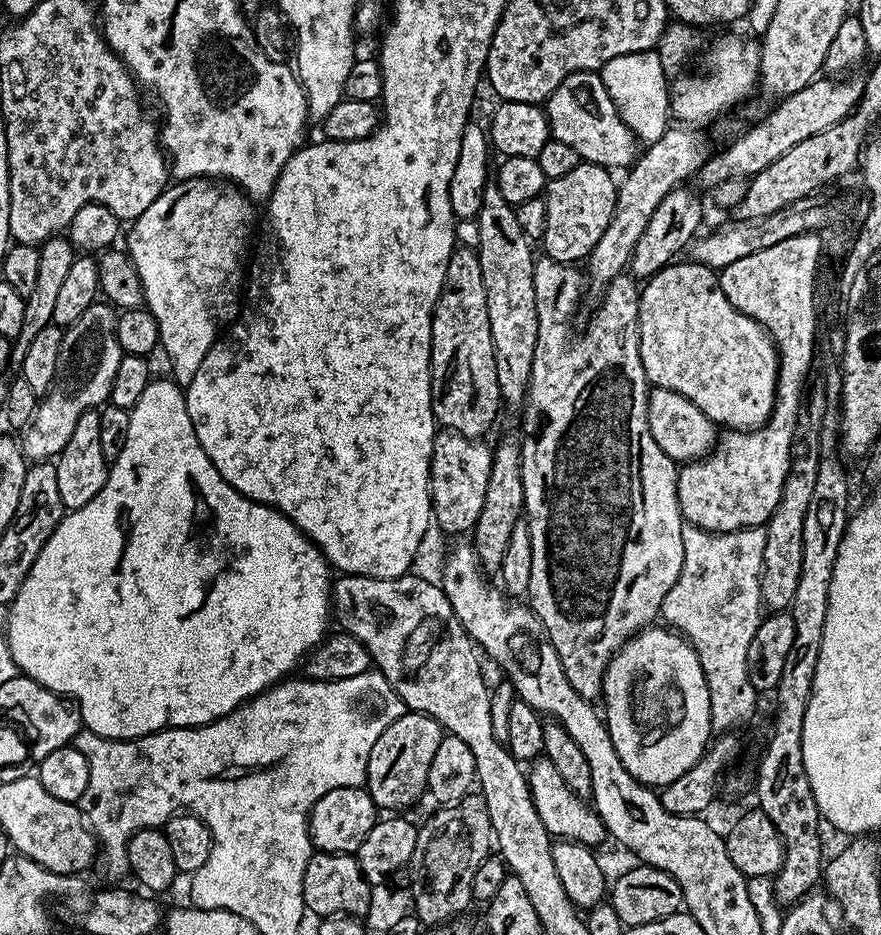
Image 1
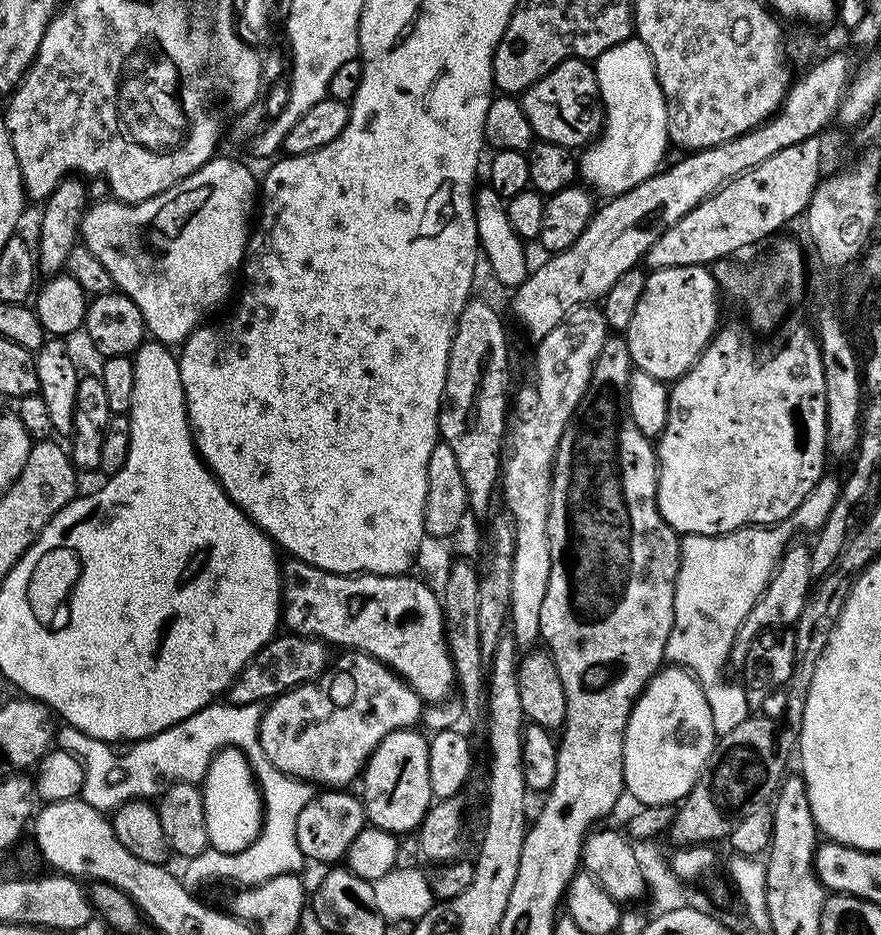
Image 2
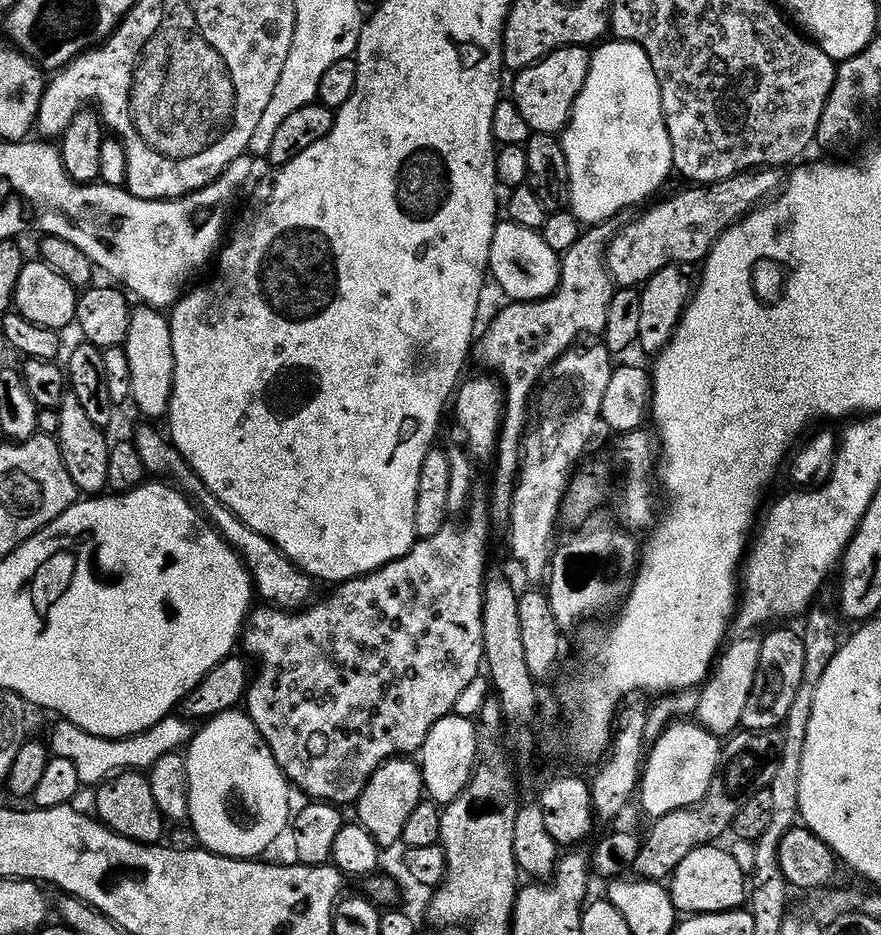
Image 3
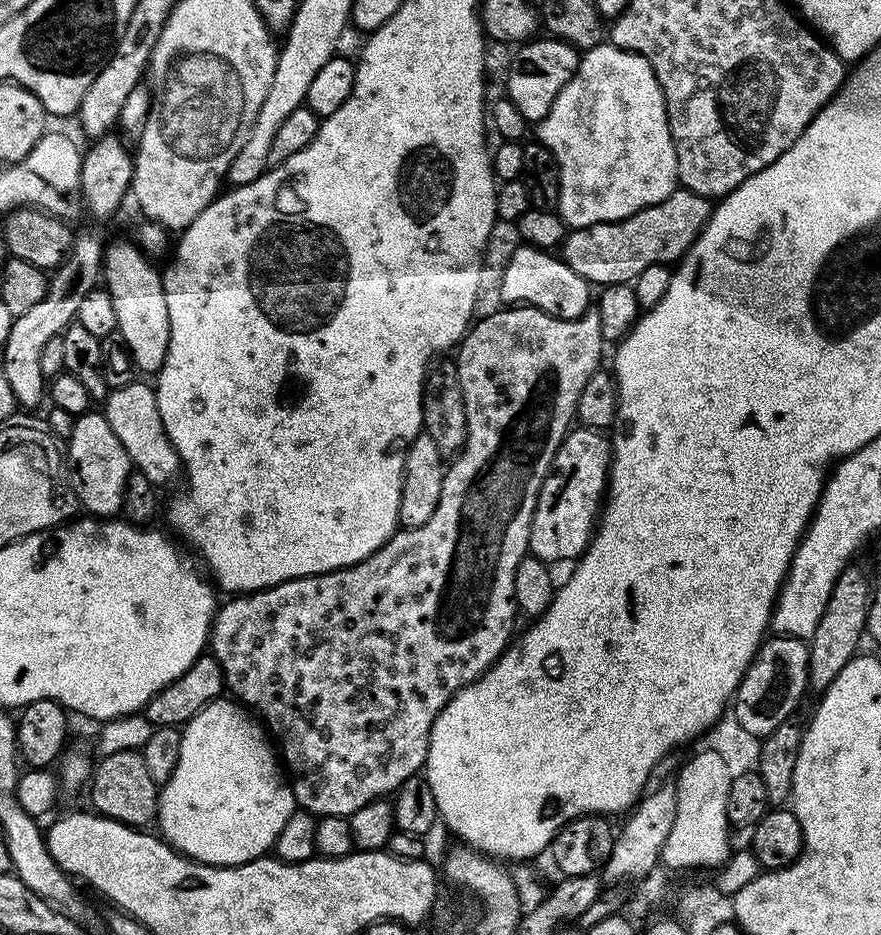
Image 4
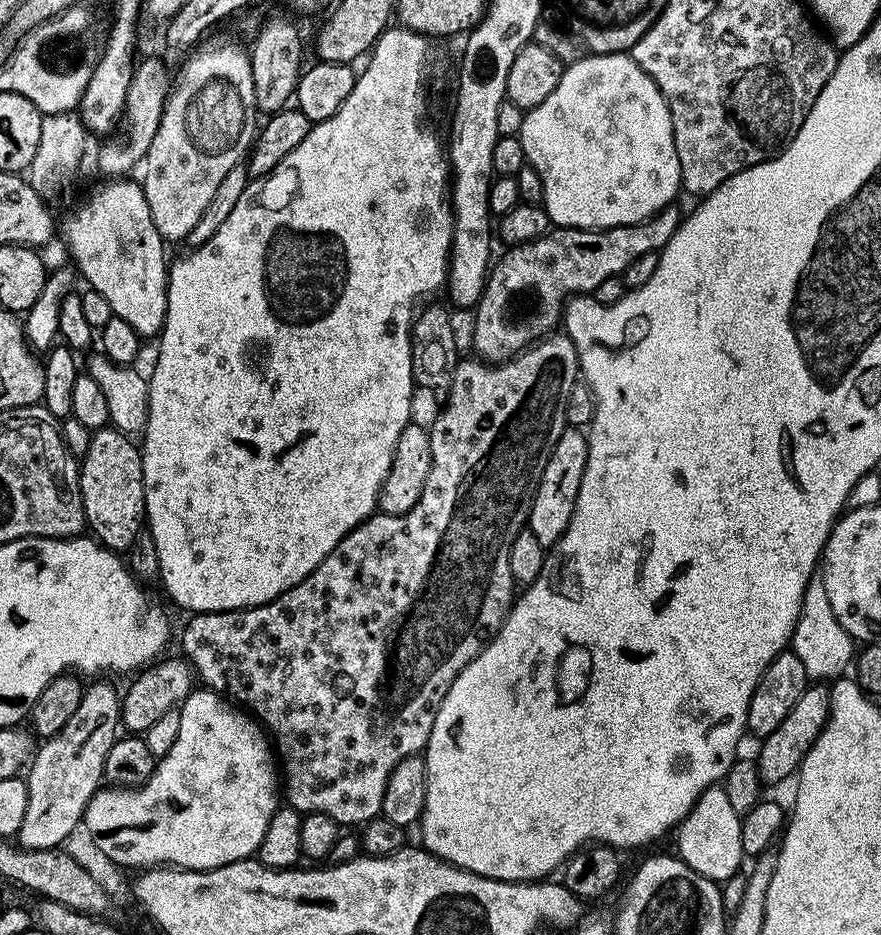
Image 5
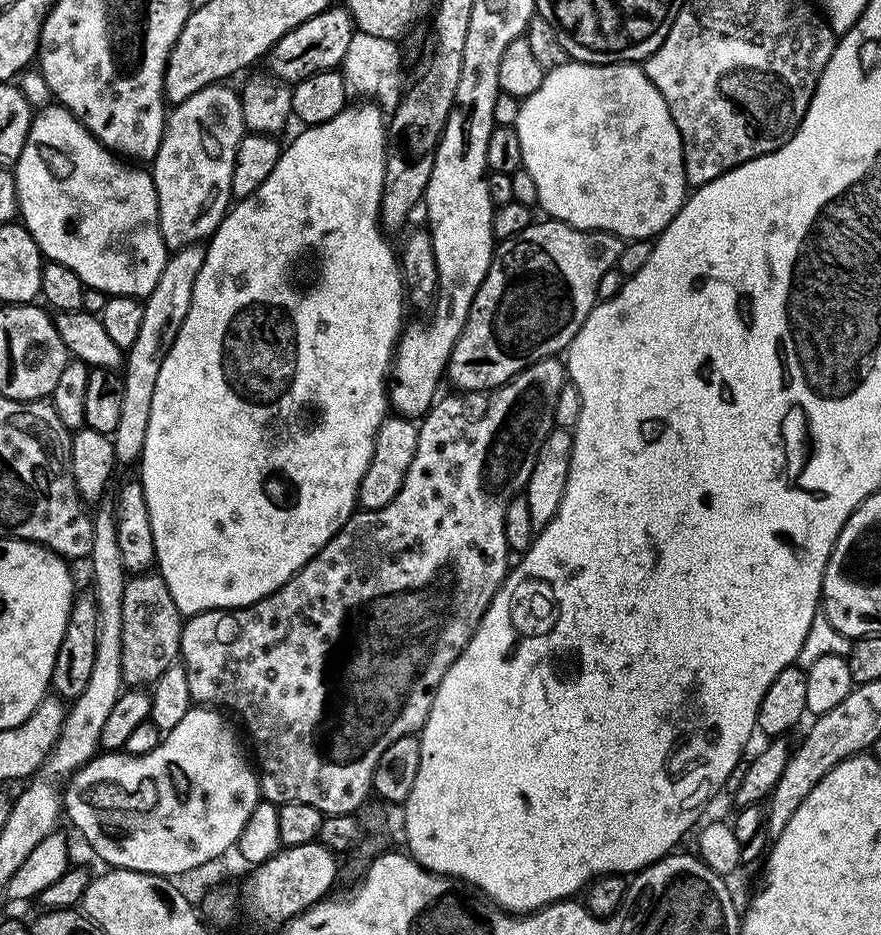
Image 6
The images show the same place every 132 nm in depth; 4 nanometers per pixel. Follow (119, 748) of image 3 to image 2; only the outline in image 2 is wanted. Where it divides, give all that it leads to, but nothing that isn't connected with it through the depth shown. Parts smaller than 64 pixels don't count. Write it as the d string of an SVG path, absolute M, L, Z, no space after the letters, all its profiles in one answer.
M213 702L207 704L202 710L190 714L182 722L162 730L145 740L137 740L127 745L128 752L111 752L109 745L98 738L90 738L90 734L82 734L74 726L64 724L57 727L54 732L54 744L57 749L72 752L79 760L84 762L84 785L80 791L80 796L90 806L94 806L105 814L120 808L130 800L147 800L159 797L161 792L165 792L171 784L181 782L200 782L204 775L208 773L208 767L218 753L226 747L239 748L248 758L248 763L252 765L252 770L256 778L256 783L260 789L261 797L264 801L264 820L255 842L246 851L234 853L220 853L216 849L210 848L203 852L202 856L189 857L186 861L186 868L181 873L181 881L190 890L208 884L210 882L230 882L237 887L252 887L269 881L270 878L293 875L299 873L301 866L305 865L305 859L301 851L298 850L297 822L302 809L310 802L314 795L314 788L311 783L296 779L295 776L288 776L280 772L266 758L266 754L260 745L260 717L262 715L261 705L247 704L238 706L227 702Z

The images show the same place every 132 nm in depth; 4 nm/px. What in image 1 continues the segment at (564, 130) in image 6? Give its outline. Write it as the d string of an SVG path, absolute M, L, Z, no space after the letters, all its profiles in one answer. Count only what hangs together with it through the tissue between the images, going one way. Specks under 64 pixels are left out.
M659 51L610 58L610 62L599 69L599 73L618 110L620 121L635 134L637 141L647 146L662 138L670 127L670 80L664 75Z

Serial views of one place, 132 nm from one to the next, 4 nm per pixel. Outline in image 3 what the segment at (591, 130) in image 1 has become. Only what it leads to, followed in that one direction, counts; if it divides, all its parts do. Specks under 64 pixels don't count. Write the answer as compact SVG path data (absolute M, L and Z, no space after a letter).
M575 44L574 46L562 46L558 50L546 54L546 58L542 58L536 64L519 69L513 75L516 77L512 80L510 98L514 102L514 106L518 106L518 111L522 113L526 126L532 132L550 132L556 134L563 129L564 125L568 123L568 115L572 113L574 98L578 98L578 94L582 90L582 82L586 82L589 66L589 49L585 45Z

